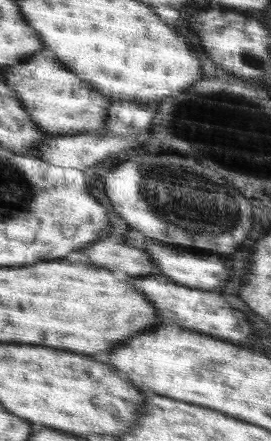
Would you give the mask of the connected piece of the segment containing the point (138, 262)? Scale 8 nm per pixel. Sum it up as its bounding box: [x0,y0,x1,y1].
[82,233,160,277]

